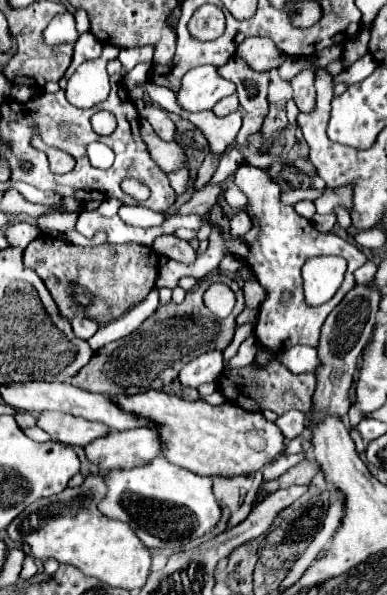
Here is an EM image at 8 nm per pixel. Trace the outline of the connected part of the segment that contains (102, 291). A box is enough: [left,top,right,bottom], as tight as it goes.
[23,235,159,323]

